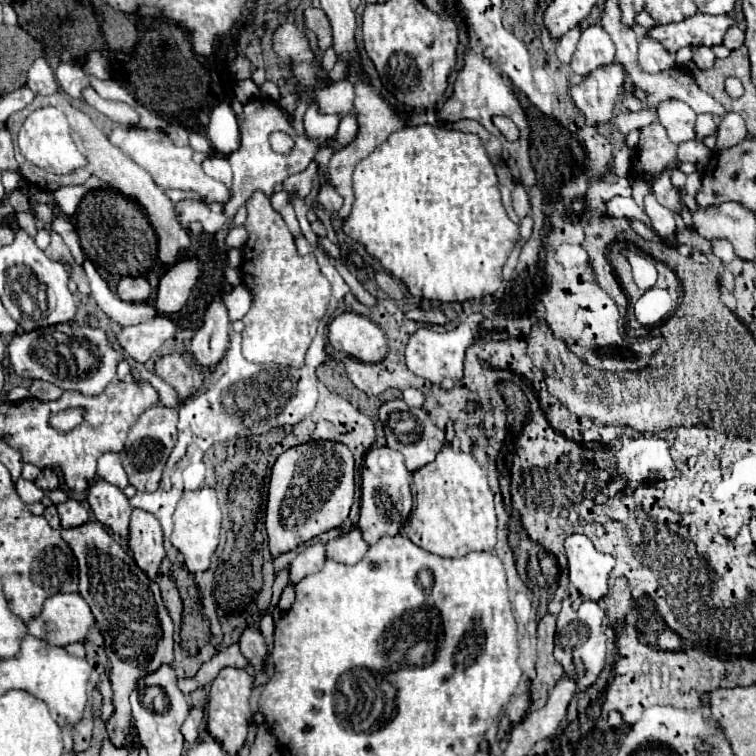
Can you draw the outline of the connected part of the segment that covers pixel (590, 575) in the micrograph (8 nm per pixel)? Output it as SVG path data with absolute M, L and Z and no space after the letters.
M570 535L564 541L570 583L580 591L582 601L598 601L608 593L608 575L614 567L614 557L598 553L588 537Z

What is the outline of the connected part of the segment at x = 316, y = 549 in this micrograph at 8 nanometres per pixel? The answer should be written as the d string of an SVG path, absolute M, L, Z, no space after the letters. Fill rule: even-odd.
M312 543L308 545L290 565L290 581L298 583L306 575L312 575L322 569L326 561L326 545L324 543Z

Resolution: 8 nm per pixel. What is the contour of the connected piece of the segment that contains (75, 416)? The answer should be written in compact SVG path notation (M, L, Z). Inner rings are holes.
M68 409L68 411L62 411L62 413L58 413L58 415L52 415L52 417L50 417L50 423L52 423L52 427L56 427L58 431L66 433L66 431L74 429L74 427L82 421L82 415L84 415L82 409Z

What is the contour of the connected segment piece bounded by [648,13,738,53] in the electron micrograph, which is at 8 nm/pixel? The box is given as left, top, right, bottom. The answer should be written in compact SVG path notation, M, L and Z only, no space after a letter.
M696 13L694 17L688 17L680 23L656 25L648 31L648 35L658 39L670 53L676 53L680 47L688 45L700 45L700 43L708 47L722 45L726 31L734 25L738 25L738 21L732 15Z

